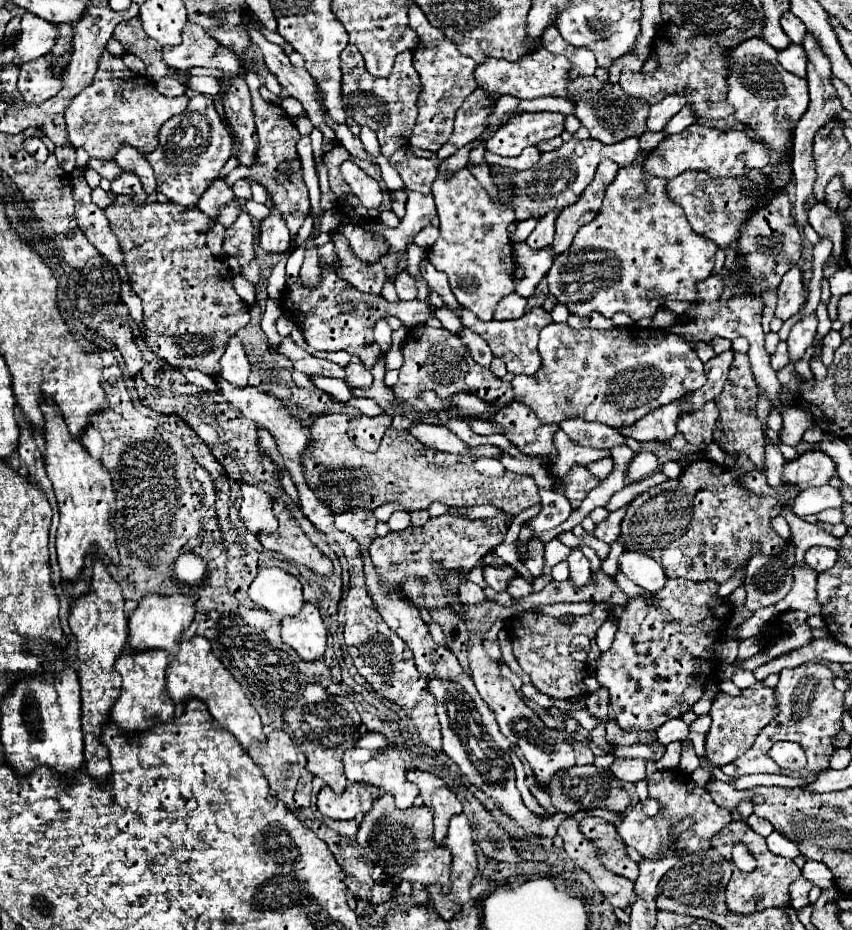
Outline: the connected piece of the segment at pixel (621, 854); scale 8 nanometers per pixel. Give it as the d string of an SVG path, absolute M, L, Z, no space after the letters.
M586 816L584 820L580 820L580 832L590 842L596 844L596 848L602 854L600 860L610 872L618 876L626 876L628 880L638 878L638 864L628 858L626 844L622 842L622 838L618 836L616 828L610 822L606 822L604 818Z

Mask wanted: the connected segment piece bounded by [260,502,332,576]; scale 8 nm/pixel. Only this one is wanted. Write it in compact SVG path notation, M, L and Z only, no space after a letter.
M276 502L276 518L278 518L278 530L274 534L260 534L262 546L266 550L278 552L294 560L296 564L304 564L318 576L332 574L332 562L306 538L298 522L278 502Z

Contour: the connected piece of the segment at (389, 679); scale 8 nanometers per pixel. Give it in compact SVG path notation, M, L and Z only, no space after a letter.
M342 536L338 542L340 542L342 552L350 566L350 590L348 590L348 598L346 598L346 624L344 624L344 640L348 646L348 654L354 662L356 670L360 672L360 676L366 678L366 682L378 694L382 694L386 700L392 700L394 704L398 704L400 708L406 710L406 714L410 716L410 720L416 726L420 742L424 742L428 748L432 748L434 752L440 754L442 752L440 722L436 716L436 702L430 696L430 692L426 690L428 682L424 676L418 674L414 660L412 660L412 652L406 646L406 642L402 638L398 638L394 632L390 632L390 628L386 624L382 624L382 620L374 608L374 602L370 600L370 596L364 588L362 558L360 558L356 540L352 536Z

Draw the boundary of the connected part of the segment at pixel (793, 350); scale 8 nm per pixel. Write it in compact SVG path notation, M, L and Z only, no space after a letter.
M816 314L802 318L798 324L792 326L790 336L788 336L788 354L790 354L790 364L796 364L802 360L806 350L814 344L816 338Z

